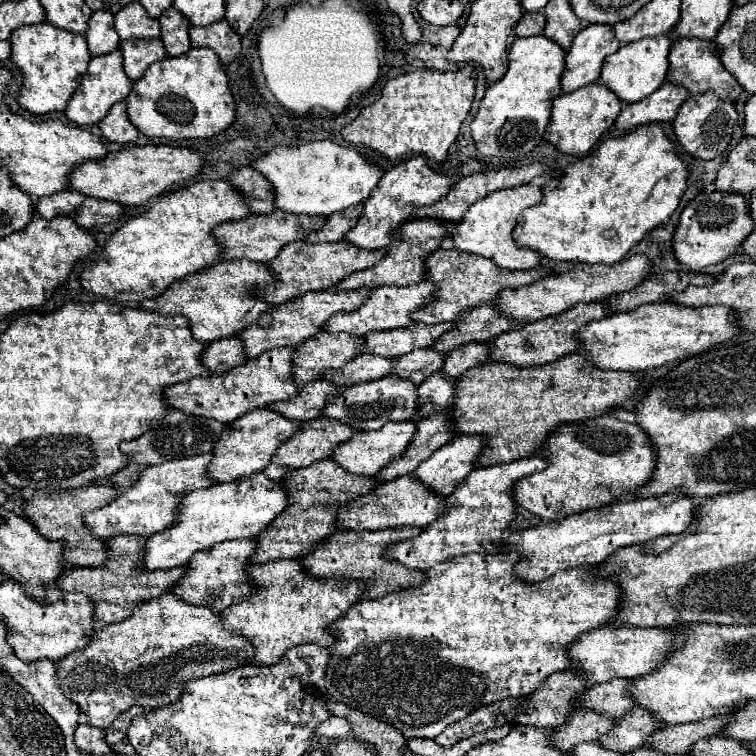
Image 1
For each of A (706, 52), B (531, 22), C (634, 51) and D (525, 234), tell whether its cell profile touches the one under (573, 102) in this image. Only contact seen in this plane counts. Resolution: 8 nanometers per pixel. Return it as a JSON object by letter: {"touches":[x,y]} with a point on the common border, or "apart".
{"A":"apart","B":"apart","C":{"touches":[612,90]},"D":{"touches":[586,153]}}

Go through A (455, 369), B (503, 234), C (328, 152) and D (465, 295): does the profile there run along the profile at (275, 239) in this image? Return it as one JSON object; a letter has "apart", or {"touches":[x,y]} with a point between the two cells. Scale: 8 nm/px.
{"A":"apart","B":"apart","C":{"touches":[290,212]},"D":"apart"}

